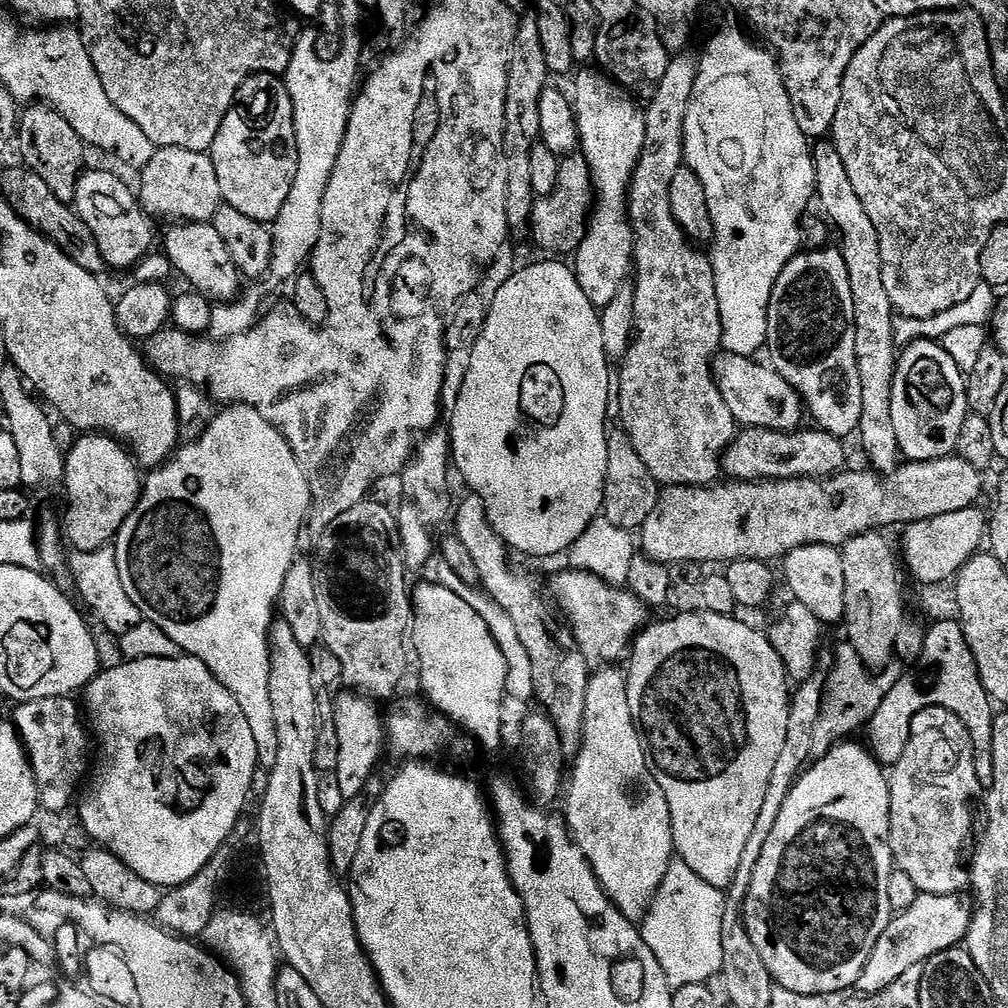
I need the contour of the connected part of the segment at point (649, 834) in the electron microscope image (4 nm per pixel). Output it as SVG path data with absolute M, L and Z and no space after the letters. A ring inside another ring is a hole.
M616 666L597 668L600 669L597 672L595 669L588 677L584 739L574 758L576 765L573 768L571 765L570 783L566 788L568 831L596 871L605 894L615 902L627 920L640 922L651 908L658 886L662 886L662 878L666 878L666 870L674 859L670 806L666 802L666 794L662 794L662 786L658 786L642 733L630 710L627 675L621 669L619 672Z

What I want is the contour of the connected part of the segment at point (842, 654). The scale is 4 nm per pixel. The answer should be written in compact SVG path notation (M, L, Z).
M844 642L836 652L836 665L832 668L832 677L824 684L824 701L818 714L818 742L823 753L829 752L837 744L847 741L856 731L863 729L869 720L874 718L882 702L886 688L875 680L867 664L852 649L851 644Z

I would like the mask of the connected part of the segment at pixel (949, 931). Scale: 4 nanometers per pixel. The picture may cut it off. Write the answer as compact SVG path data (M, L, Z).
M920 894L917 900L905 912L897 911L886 926L882 938L878 938L878 946L874 946L874 954L870 954L870 962L862 970L858 982L854 985L857 993L873 996L886 986L890 986L906 970L914 970L928 963L934 954L945 952L965 943L968 931L972 925L973 909L967 908L960 901L959 895L935 896Z

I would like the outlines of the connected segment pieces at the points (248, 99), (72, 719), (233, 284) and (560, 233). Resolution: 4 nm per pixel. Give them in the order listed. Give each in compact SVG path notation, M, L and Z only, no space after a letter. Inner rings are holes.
M257 72L236 91L236 103L226 114L210 153L218 174L220 199L246 218L271 225L278 218L298 174L298 142L294 106L285 81L271 72Z
M72 696L26 700L17 707L20 709L17 710L16 716L14 715L14 723L21 740L24 741L28 759L32 762L32 771L36 774L43 811L66 811L71 806L72 799L74 804L90 772L90 764L88 768L90 736L86 731L85 721L84 724L80 721L81 705L79 708L74 701ZM84 775L86 775L85 780ZM80 783L82 783L81 788ZM76 791L78 791L77 796Z
M211 221L176 222L164 236L162 251L172 263L173 269L189 280L195 291L207 296L211 301L227 303L233 301L241 291L242 277L236 263L230 256L226 242Z
M571 154L566 155L560 160L560 169L558 170L557 182L553 192L548 196L541 196L535 201L532 208L532 217L530 223L530 233L532 232L532 240L540 248L545 248L545 253L560 254L556 252L575 253L579 248L582 238L586 231L586 221L589 219L589 209L584 209L584 196L591 197L592 176L588 173L588 164L584 161L583 155Z

